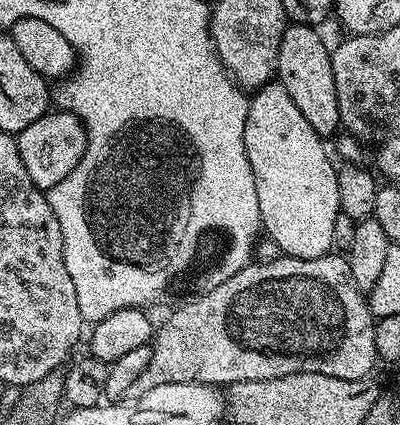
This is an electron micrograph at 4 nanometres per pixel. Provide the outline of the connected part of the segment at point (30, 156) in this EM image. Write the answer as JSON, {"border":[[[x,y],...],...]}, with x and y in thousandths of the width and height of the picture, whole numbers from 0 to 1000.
{"border":[[[155,256],[120,259],[118,268],[93,275],[73,304],[45,311],[43,334],[53,360],[53,388],[63,388],[63,407],[73,407],[73,426],[93,435],[110,454],[128,447],[133,435],[163,426],[183,398],[203,379],[218,348],[218,306],[208,285],[180,261]]]}

